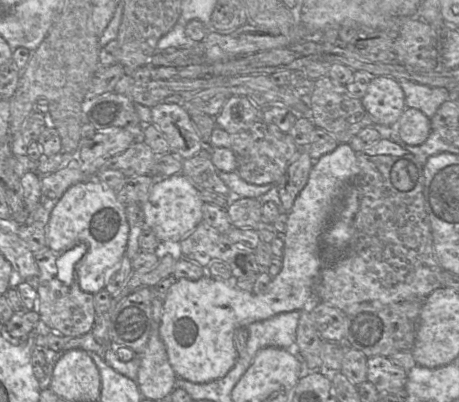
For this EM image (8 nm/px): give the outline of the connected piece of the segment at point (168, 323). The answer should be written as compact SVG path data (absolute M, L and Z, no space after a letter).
M349 143L314 161L305 187L288 212L284 234L282 268L263 294L237 287L237 279L216 281L204 275L198 280L180 278L164 301L160 337L169 363L178 378L207 383L224 377L237 361L234 337L241 327L269 319L283 312L301 311L316 299L316 280L322 268L322 236L331 226L331 212L345 187L359 172L357 153Z

